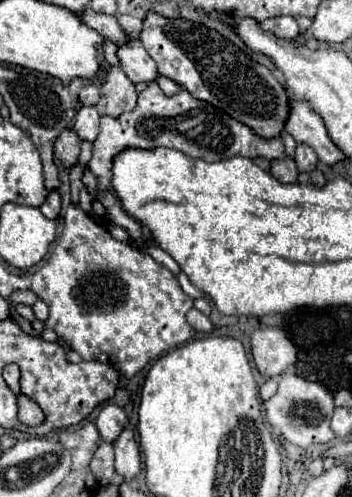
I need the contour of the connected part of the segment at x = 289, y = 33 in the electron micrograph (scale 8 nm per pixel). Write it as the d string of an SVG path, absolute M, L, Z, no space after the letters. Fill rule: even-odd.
M291 16L267 18L267 20L261 24L261 28L263 28L265 32L275 34L277 38L283 38L283 40L293 40L293 38L297 38L297 34L299 34L299 26L297 26L295 18L291 18Z

